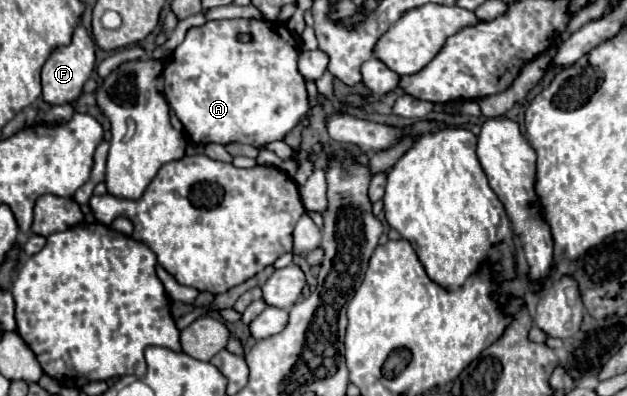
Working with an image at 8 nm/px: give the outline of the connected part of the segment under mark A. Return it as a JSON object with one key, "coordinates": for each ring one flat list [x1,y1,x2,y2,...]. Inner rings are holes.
{"coordinates":[[221,19,207,21,201,27,191,27,185,41,171,53,169,63,165,65,165,97,175,111,177,119,183,123,185,133,197,145,207,143,247,143,257,149,263,149,271,141,285,139,285,135,307,115,307,91,305,79,297,75,297,57,299,43,295,35,281,21,257,21,257,37,251,41,239,41,237,35,251,33,251,19]]}

